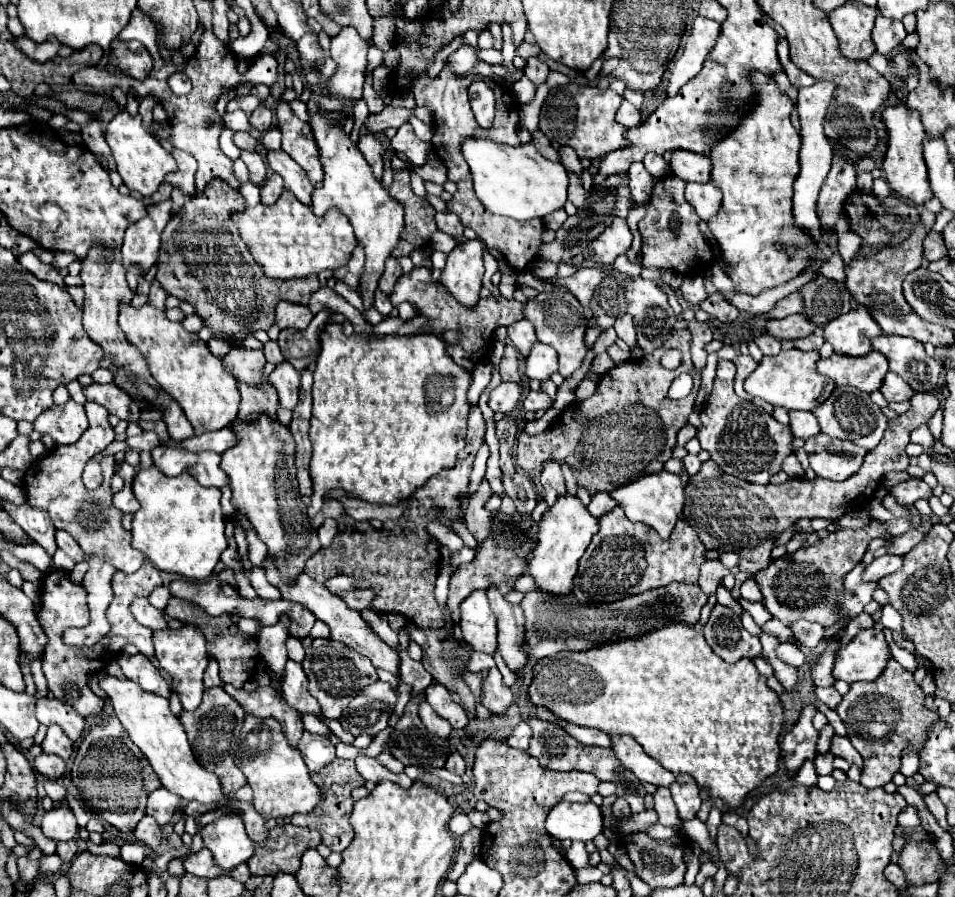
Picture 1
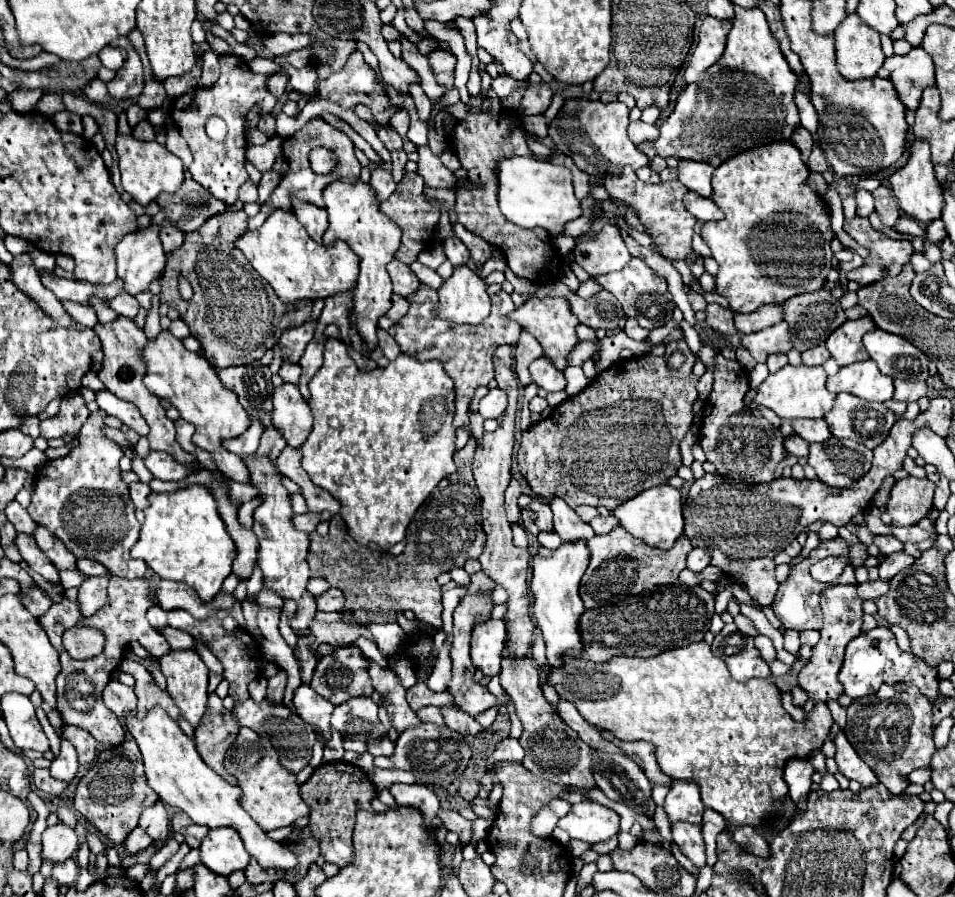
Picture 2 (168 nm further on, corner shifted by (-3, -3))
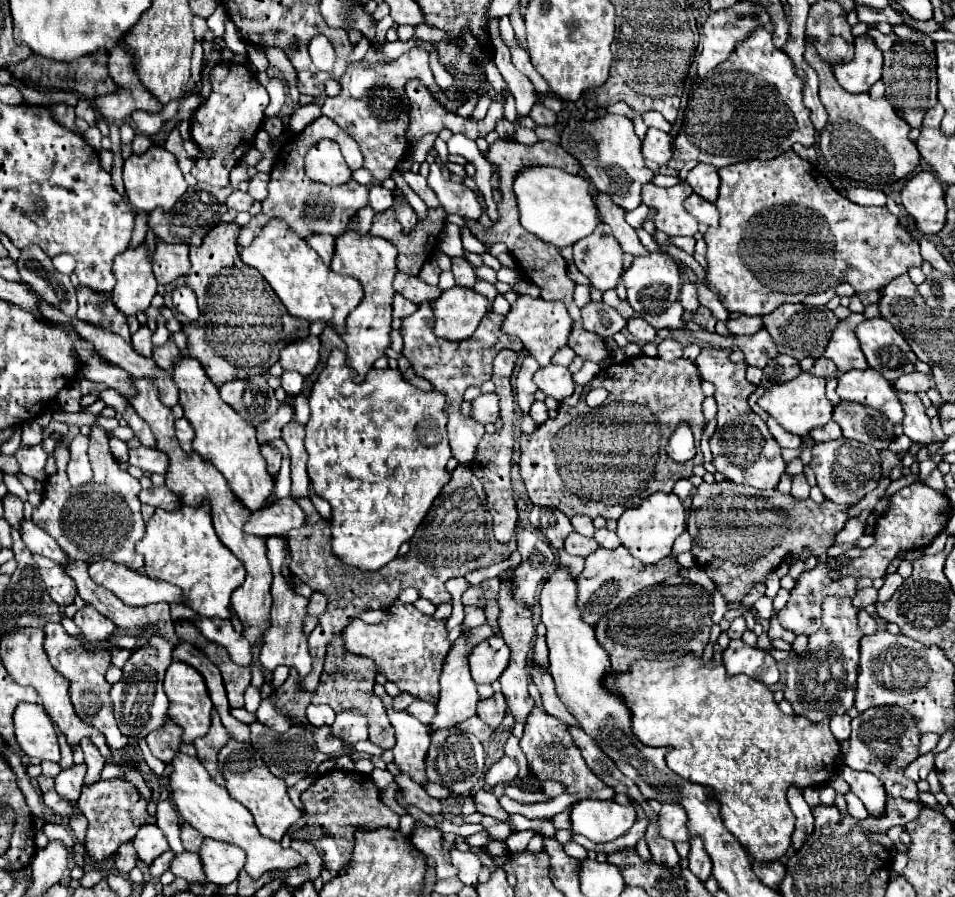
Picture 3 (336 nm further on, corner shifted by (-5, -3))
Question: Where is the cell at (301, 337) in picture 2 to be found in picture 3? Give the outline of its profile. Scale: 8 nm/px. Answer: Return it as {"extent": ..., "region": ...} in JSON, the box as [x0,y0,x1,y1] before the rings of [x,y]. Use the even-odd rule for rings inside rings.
{"extent":[279,336,319,376],"region":[[[309,336],[303,342],[285,346],[279,364],[283,366],[283,370],[295,370],[301,376],[309,376],[319,364],[319,338]]]}

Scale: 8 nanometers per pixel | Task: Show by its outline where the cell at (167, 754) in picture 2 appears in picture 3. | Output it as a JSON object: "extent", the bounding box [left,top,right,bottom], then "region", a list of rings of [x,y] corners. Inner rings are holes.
{"extent":[167,752,305,880],"region":[[[179,752],[171,764],[175,770],[167,784],[171,790],[171,800],[177,806],[181,818],[185,818],[203,836],[209,836],[213,840],[223,840],[223,842],[243,848],[247,854],[245,872],[253,880],[257,880],[259,876],[263,876],[269,870],[291,870],[305,862],[305,858],[299,852],[295,852],[293,848],[283,848],[279,842],[261,838],[261,834],[257,832],[257,826],[253,822],[253,816],[245,810],[245,806],[241,806],[237,800],[233,800],[225,788],[217,786],[209,778],[205,766],[197,758],[185,756]]]}

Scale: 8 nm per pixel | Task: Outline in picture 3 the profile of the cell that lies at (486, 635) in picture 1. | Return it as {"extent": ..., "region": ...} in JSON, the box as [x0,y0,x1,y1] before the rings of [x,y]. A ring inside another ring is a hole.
{"extent":[469,636,509,684],"region":[[[491,636],[477,644],[469,656],[469,668],[475,684],[491,684],[499,680],[509,662],[509,650],[501,636]]]}

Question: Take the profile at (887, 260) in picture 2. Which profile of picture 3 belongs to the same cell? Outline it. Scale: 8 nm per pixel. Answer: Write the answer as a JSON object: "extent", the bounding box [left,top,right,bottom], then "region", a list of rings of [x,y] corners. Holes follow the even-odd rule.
{"extent":[703,150,923,316],"region":[[[793,150],[773,158],[773,160],[751,160],[751,162],[739,162],[733,166],[725,166],[719,170],[721,176],[721,188],[719,188],[719,200],[717,200],[717,210],[721,214],[721,222],[717,228],[709,228],[703,236],[707,244],[707,284],[709,290],[713,290],[719,298],[725,310],[729,312],[739,312],[739,314],[749,314],[749,316],[765,316],[771,314],[777,306],[787,304],[787,302],[801,302],[807,294],[819,294],[827,288],[831,288],[835,282],[847,282],[855,288],[855,292],[867,292],[867,290],[879,290],[885,288],[893,278],[907,274],[911,266],[921,266],[923,258],[919,254],[919,244],[911,238],[911,234],[899,224],[897,216],[891,214],[887,208],[867,208],[853,204],[847,200],[841,192],[835,192],[831,186],[829,178],[819,174],[807,160],[799,158]]]}

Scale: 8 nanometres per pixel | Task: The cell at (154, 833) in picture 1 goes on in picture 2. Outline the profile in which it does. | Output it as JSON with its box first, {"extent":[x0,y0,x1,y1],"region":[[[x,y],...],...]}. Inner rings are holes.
{"extent":[125,826,153,854],"region":[[[137,826],[125,840],[125,848],[129,854],[135,854],[135,852],[141,852],[143,848],[147,848],[153,840],[149,838],[149,834],[145,834],[145,830],[141,830],[141,826]]]}

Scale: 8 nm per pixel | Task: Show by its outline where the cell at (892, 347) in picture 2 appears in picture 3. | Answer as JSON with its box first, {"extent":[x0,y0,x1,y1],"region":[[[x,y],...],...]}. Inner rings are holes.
{"extent":[855,318,915,382],"region":[[[865,318],[857,326],[855,336],[859,338],[869,366],[881,372],[885,380],[895,382],[901,374],[915,372],[915,354],[911,352],[903,336],[897,334],[893,324],[885,318]]]}

